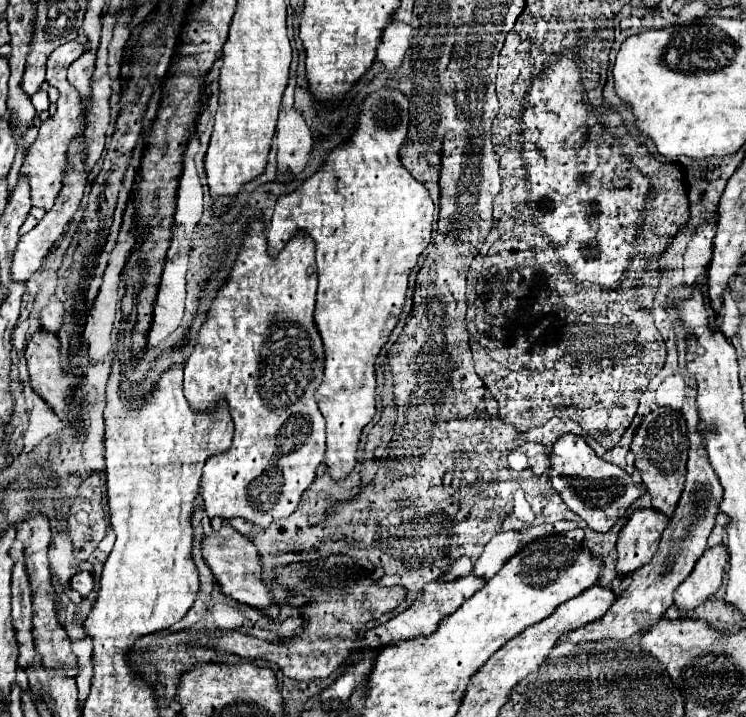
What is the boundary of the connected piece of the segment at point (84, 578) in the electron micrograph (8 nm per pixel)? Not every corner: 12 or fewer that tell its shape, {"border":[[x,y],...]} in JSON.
{"border":[[87,571],[71,579],[71,589],[87,597],[93,589],[93,577]]}

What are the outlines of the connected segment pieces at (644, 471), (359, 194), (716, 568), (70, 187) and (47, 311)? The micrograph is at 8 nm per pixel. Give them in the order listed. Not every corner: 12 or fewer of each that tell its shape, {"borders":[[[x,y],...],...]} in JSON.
{"borders":[[[659,407],[631,451],[653,509],[671,519],[685,483],[687,425]],[[373,93],[351,141],[277,201],[271,257],[315,241],[315,391],[345,479],[375,361],[431,243],[399,161],[409,101]],[[725,543],[709,547],[675,605],[693,611],[723,581]],[[85,139],[71,143],[53,209],[15,247],[11,279],[25,283],[63,235],[85,189]],[[51,301],[41,311],[41,325],[57,333],[65,309]]]}

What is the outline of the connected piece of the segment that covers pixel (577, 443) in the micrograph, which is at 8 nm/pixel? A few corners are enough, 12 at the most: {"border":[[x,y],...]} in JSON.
{"border":[[583,437],[549,455],[551,485],[593,531],[609,531],[641,497]]}

